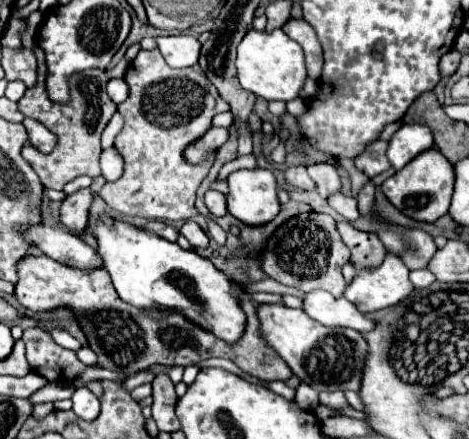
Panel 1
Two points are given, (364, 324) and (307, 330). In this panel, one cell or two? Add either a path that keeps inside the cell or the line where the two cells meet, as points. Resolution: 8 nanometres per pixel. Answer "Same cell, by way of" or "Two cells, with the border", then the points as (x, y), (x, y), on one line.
Two cells, with the border (302, 309), (311, 320), (318, 321), (322, 325), (349, 327), (361, 332)

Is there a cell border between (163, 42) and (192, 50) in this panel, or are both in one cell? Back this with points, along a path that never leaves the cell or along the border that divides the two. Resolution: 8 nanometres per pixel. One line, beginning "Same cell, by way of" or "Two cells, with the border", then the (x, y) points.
Same cell, by way of (178, 43)

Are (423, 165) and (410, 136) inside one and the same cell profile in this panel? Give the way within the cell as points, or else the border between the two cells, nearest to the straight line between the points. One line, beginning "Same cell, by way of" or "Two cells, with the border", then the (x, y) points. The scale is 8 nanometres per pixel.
Two cells, with the border (397, 172), (401, 171), (410, 161), (415, 160), (417, 156), (435, 148)

